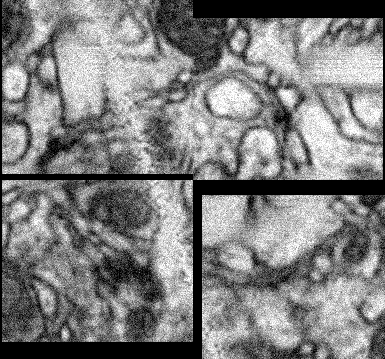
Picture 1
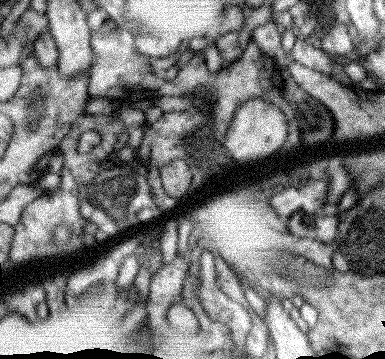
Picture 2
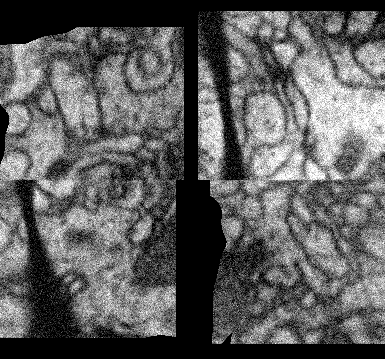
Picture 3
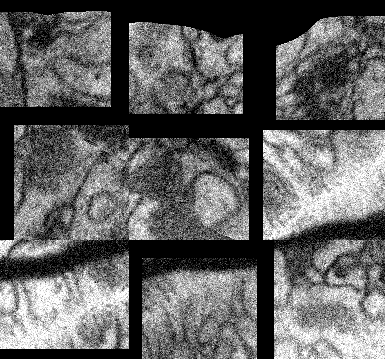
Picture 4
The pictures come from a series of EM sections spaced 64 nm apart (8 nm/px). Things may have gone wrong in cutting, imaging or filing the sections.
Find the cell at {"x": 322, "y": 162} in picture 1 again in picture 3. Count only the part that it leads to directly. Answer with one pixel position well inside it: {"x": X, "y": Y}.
{"x": 347, "y": 128}

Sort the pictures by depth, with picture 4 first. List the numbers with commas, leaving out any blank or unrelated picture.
4, 2, 3, 1

